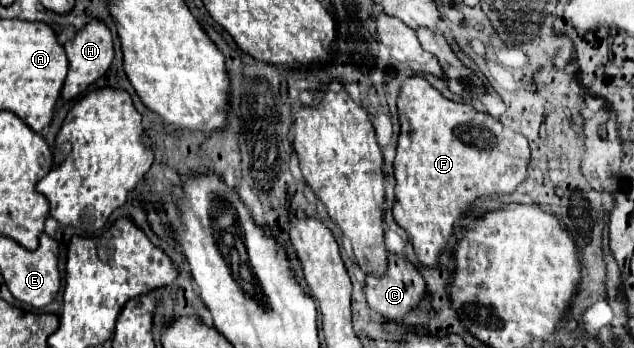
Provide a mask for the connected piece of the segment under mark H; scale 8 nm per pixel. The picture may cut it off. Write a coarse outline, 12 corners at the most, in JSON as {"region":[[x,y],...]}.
{"region":[[92,18],[64,44],[72,100],[114,60],[108,26]]}

